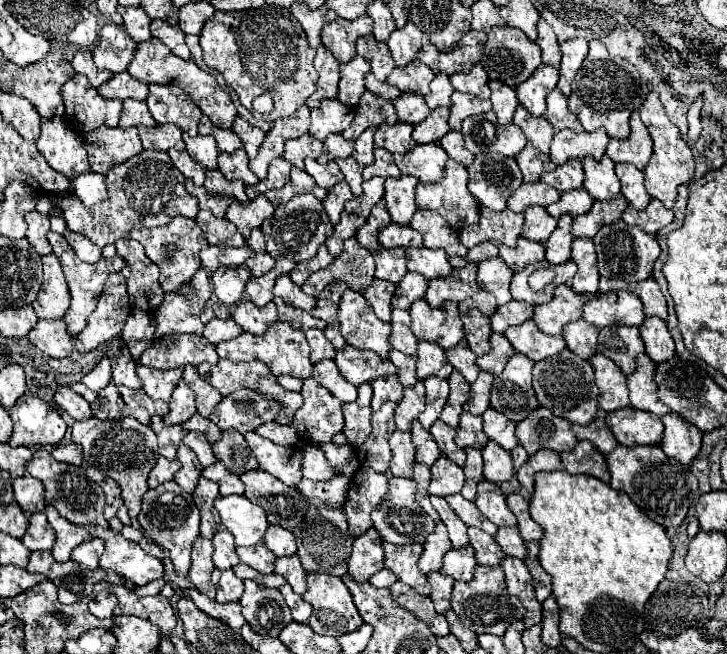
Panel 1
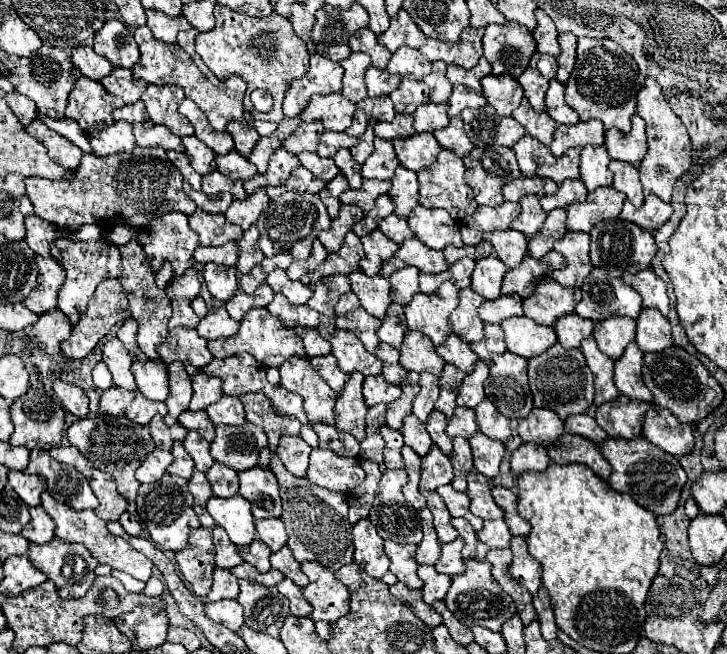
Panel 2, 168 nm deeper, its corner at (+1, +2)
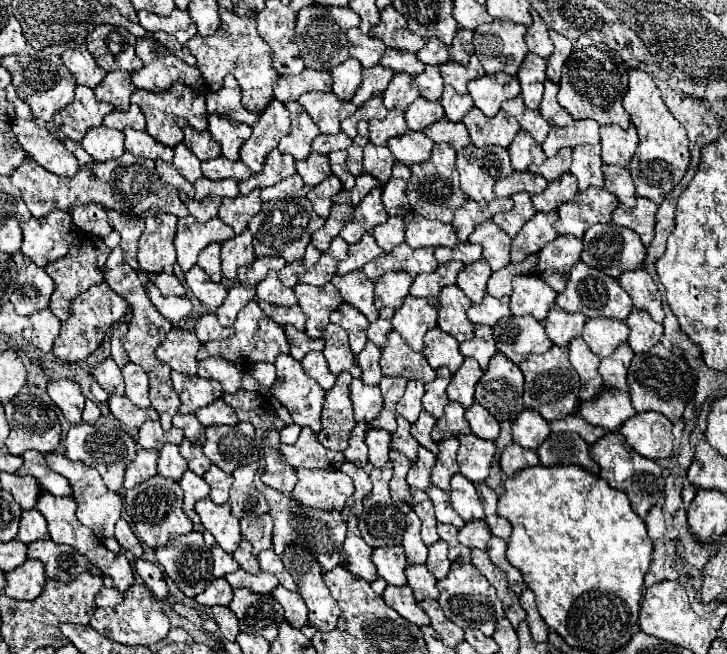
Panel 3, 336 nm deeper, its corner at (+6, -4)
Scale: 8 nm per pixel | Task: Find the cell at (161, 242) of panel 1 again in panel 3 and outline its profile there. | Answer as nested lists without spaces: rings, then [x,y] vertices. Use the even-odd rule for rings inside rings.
[[[156,214],[146,218],[146,228],[138,248],[138,262],[142,272],[158,274],[170,270],[176,264],[176,222],[178,218],[172,214]]]

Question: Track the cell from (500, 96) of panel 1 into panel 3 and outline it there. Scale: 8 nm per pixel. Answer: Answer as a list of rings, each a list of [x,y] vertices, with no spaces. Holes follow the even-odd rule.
[[[496,74],[496,76],[482,76],[468,84],[468,92],[474,98],[476,108],[484,112],[484,116],[496,116],[504,100],[512,100],[520,96],[520,84],[516,76]]]

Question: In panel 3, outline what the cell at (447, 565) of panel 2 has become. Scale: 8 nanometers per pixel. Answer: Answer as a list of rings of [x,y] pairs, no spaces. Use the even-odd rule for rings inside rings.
[[[438,540],[436,544],[432,544],[428,548],[428,560],[426,560],[426,568],[430,570],[430,574],[434,574],[436,580],[444,580],[448,570],[450,570],[450,560],[448,560],[448,544],[444,544],[444,540]]]

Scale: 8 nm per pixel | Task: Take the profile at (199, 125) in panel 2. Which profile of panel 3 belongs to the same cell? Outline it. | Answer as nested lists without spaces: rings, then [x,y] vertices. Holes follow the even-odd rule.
[[[176,118],[176,124],[184,132],[184,144],[188,148],[192,148],[192,152],[200,160],[212,160],[212,158],[218,158],[222,154],[220,152],[220,144],[216,144],[216,140],[212,140],[212,136],[210,136],[208,130],[200,132],[200,130],[192,128],[184,118]]]

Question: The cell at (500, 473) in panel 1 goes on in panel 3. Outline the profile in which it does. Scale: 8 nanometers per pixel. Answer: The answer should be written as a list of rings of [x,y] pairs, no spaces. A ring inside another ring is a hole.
[[[474,434],[460,436],[460,448],[458,448],[458,466],[460,474],[464,474],[470,482],[480,484],[488,478],[490,462],[494,458],[494,442],[480,440]]]

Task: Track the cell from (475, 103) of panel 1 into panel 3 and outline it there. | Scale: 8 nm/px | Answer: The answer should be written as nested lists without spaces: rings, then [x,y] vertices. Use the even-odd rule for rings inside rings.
[[[444,86],[444,94],[440,98],[440,104],[446,110],[446,118],[452,122],[460,122],[474,108],[472,96],[458,94],[452,86]]]

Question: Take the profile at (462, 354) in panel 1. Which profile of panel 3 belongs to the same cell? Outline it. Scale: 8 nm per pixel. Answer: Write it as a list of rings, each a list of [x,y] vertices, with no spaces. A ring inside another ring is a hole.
[[[434,328],[432,332],[428,332],[426,336],[426,348],[424,348],[424,356],[428,360],[428,364],[436,370],[440,366],[446,366],[452,374],[462,366],[464,356],[458,350],[458,340],[446,332],[442,332],[440,328]]]

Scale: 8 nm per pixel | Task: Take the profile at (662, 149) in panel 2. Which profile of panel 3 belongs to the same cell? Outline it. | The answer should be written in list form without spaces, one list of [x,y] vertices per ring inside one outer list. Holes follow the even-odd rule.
[[[630,70],[628,92],[626,92],[622,104],[624,104],[626,112],[630,114],[630,120],[636,126],[638,136],[640,136],[640,144],[628,166],[634,186],[636,186],[636,194],[642,198],[648,198],[656,204],[662,204],[666,194],[684,178],[688,164],[690,164],[686,130],[664,106],[658,86],[642,70]]]

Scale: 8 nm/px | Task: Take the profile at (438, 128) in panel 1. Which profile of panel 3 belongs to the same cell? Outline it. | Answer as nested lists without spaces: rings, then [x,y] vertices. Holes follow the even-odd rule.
[[[424,98],[412,102],[412,106],[406,110],[408,128],[414,132],[424,132],[440,118],[444,118],[444,108],[438,102],[428,102]]]

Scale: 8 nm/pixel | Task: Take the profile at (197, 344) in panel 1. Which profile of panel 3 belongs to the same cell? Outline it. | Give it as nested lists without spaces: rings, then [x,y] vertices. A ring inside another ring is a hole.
[[[174,326],[166,334],[164,342],[156,348],[156,356],[162,362],[170,364],[172,370],[194,376],[198,372],[198,360],[196,360],[198,348],[200,348],[200,342],[196,340],[194,332]]]

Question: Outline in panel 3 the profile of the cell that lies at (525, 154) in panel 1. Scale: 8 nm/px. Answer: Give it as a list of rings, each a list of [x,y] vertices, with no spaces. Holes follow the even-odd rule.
[[[520,130],[514,138],[514,142],[508,148],[510,160],[516,172],[528,172],[530,164],[542,164],[546,162],[546,154],[542,152],[540,144],[528,136],[528,132]]]

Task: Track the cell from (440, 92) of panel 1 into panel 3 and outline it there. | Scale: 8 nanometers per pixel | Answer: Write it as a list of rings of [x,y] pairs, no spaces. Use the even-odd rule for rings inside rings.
[[[426,66],[426,70],[420,76],[416,76],[416,84],[420,88],[422,98],[440,100],[444,82],[442,82],[442,74],[440,74],[438,66]]]

